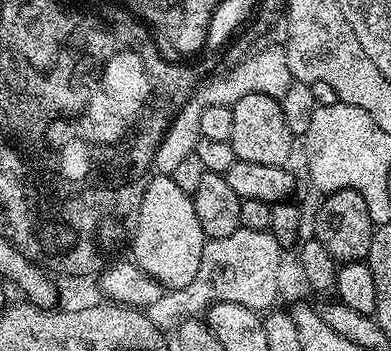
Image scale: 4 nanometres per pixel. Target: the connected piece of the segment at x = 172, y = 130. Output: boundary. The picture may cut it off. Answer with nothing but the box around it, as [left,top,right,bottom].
[154,46,293,176]

